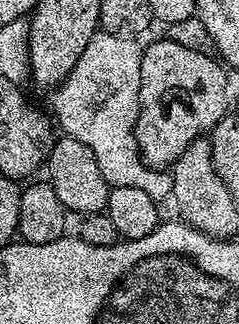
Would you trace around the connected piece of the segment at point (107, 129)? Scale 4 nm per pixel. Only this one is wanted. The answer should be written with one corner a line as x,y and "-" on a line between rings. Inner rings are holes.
97,32
69,77
52,90
52,116
64,136
79,139
95,155
99,171
111,187
139,187
139,191
147,191
151,199
161,203
173,192
173,178
164,168
146,165
137,145
143,52
137,43
131,37

